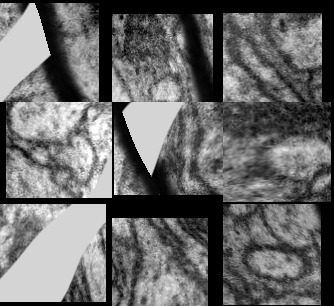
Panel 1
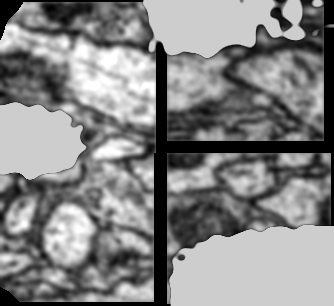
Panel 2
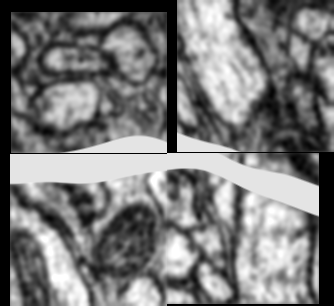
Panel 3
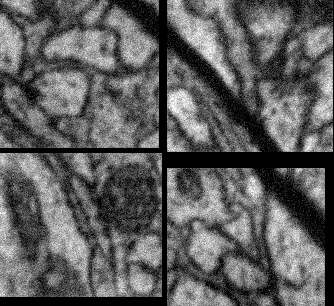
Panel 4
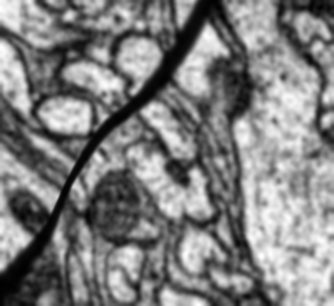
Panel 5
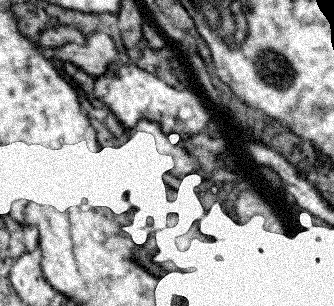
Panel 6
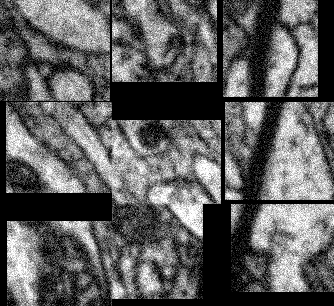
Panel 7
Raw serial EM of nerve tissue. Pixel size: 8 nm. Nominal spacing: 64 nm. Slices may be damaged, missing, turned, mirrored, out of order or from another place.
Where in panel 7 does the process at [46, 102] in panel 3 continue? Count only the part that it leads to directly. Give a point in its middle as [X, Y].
[72, 93]

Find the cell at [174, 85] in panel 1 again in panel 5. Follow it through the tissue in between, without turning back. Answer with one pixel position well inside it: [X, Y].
[127, 256]

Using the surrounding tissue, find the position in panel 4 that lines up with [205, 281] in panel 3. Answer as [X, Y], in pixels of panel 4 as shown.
[229, 267]

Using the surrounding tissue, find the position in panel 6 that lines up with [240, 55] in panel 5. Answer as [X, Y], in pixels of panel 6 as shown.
[125, 258]

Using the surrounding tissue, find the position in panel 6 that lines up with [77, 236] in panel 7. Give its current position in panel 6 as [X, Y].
[234, 64]

